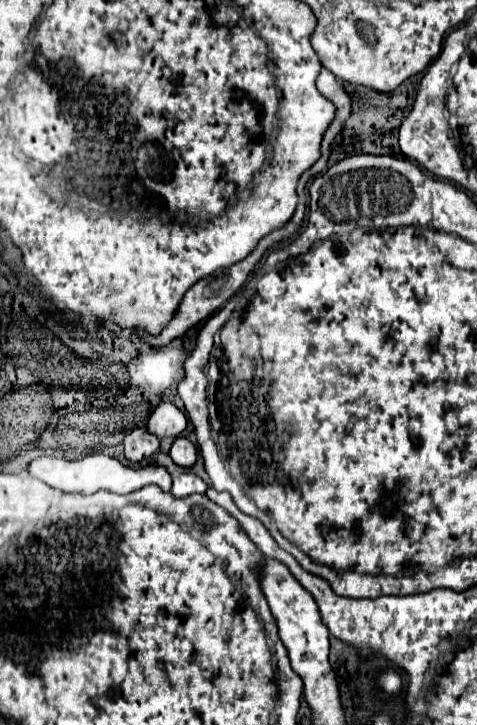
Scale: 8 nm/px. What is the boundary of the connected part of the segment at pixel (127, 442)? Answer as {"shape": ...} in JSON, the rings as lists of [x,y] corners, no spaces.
{"shape":[[[144,427],[134,429],[124,439],[124,455],[128,461],[134,463],[148,461],[158,451],[160,451],[160,439],[156,435],[150,435]]]}

